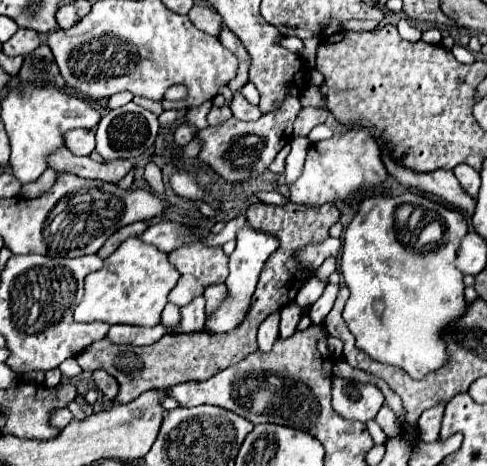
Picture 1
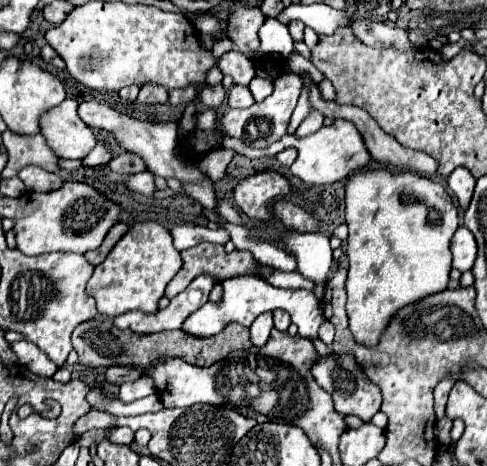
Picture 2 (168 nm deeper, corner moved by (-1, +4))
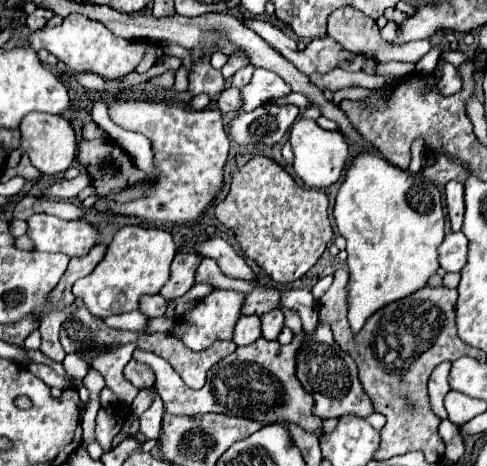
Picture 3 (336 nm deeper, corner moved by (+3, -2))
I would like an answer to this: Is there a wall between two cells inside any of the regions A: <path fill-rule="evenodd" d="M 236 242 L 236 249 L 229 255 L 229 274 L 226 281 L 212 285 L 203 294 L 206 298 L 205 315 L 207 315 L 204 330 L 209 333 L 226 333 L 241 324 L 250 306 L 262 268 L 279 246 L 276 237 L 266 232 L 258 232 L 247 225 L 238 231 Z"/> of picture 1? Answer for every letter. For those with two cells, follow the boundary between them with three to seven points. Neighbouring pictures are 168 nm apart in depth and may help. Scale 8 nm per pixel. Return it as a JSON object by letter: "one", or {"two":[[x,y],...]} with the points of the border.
{"A":{"two":[[224,282],[228,296],[212,314],[207,316]]}}

